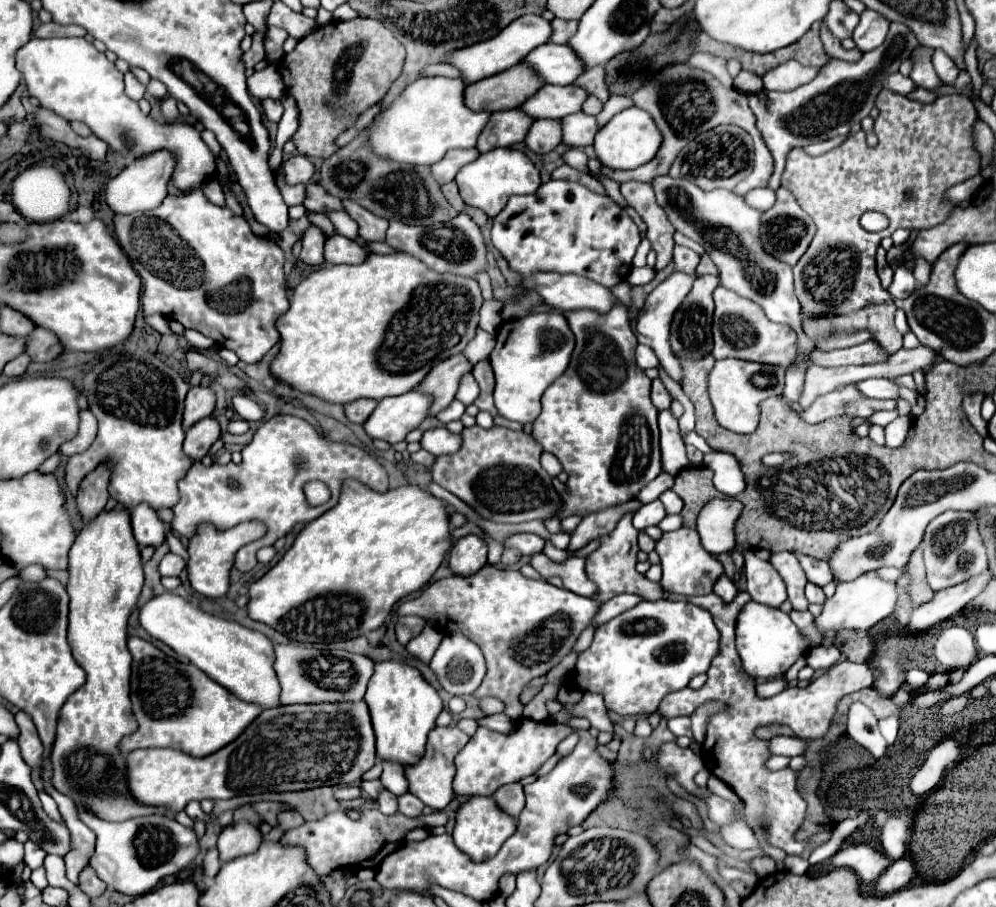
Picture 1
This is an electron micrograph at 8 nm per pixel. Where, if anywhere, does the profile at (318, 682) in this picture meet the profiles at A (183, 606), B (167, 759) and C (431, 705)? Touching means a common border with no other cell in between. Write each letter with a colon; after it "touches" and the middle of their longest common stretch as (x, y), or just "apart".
A: touches (276, 675)
B: touches (322, 701)
C: touches (369, 680)

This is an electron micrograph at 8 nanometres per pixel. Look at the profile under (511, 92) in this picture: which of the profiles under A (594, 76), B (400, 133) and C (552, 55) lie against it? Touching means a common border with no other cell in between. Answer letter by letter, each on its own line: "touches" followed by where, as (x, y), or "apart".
A: apart
B: touches (470, 107)
C: touches (534, 71)

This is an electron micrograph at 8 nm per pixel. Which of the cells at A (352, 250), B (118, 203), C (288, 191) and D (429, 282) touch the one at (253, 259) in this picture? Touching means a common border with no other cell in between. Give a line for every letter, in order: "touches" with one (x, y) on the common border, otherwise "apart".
A: apart
B: touches (143, 210)
C: apart
D: touches (279, 318)

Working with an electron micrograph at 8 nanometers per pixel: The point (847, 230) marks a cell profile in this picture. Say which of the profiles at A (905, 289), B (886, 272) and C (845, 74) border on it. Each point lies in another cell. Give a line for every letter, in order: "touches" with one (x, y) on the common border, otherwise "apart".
A: touches (890, 294)
B: touches (876, 270)
C: touches (785, 163)

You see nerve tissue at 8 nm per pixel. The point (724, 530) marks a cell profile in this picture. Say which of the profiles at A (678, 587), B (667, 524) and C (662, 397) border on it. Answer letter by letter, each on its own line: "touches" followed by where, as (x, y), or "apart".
A: touches (701, 544)
B: apart
C: apart

